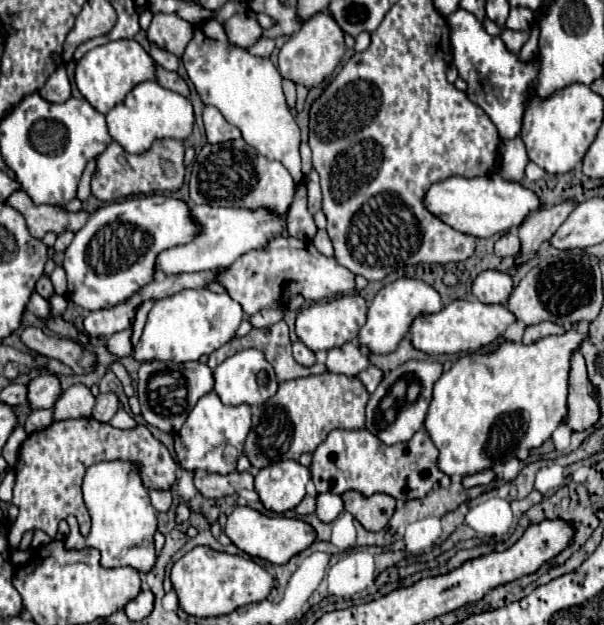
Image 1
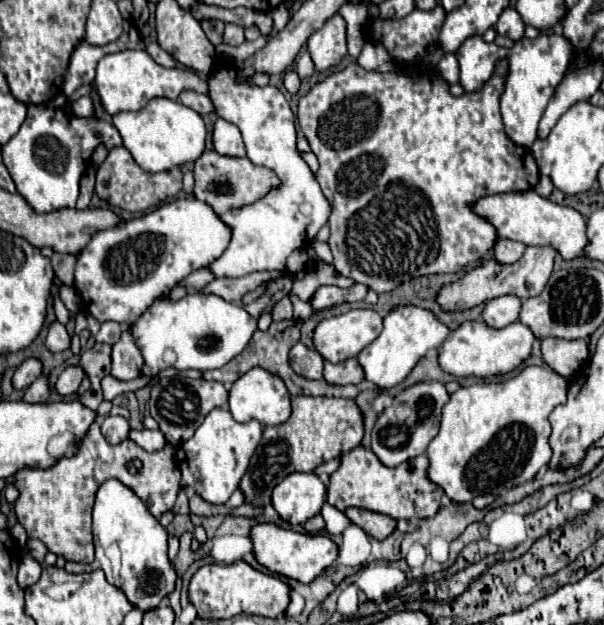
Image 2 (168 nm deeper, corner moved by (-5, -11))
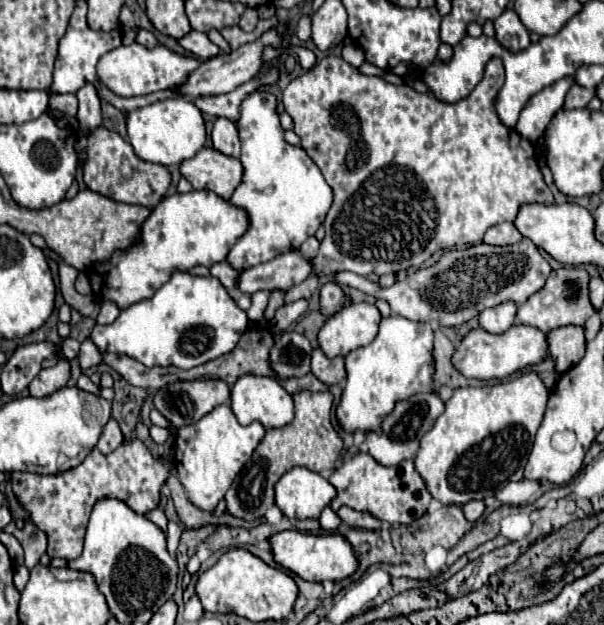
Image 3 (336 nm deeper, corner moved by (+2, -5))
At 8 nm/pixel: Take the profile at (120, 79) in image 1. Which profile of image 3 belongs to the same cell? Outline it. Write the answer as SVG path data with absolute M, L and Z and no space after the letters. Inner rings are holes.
M131 43L131 45L121 45L111 53L105 53L99 59L97 75L99 75L99 81L107 85L115 95L135 97L135 95L149 95L161 89L181 85L187 79L187 73L195 71L197 67L199 67L199 61L195 57L179 55L161 43L155 45L153 49L139 43Z

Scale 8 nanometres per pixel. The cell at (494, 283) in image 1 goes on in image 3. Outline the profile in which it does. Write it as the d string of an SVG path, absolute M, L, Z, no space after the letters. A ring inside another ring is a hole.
M507 301L503 305L485 309L479 315L479 323L481 323L481 327L485 331L501 335L501 333L505 333L515 323L515 315L517 315L517 305L511 303L511 301Z

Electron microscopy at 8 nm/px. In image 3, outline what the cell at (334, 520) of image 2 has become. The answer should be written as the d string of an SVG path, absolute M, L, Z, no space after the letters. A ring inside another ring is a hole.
M331 507L323 509L323 513L321 513L321 517L319 517L319 523L321 523L321 529L323 529L323 531L337 531L337 527L341 525L337 513L335 513Z

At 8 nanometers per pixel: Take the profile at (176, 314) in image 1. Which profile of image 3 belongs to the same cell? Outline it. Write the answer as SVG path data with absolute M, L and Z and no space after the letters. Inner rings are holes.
M173 271L169 281L165 281L153 297L143 299L139 303L129 305L127 309L121 311L121 315L111 323L111 325L95 325L91 339L93 343L107 353L123 353L147 367L181 367L181 369L191 369L197 365L203 365L207 361L213 361L225 353L229 353L241 333L247 329L249 319L247 313L237 307L237 303L229 297L227 289L219 283L215 277L199 277L191 275L187 271Z

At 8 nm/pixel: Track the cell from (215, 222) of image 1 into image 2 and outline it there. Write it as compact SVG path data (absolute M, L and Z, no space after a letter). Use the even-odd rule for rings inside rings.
M218 59L206 81L216 115L240 129L248 159L254 165L270 167L282 181L278 191L270 191L270 195L258 203L220 215L230 229L230 243L206 269L214 273L214 277L242 277L254 271L284 271L286 257L294 249L306 247L330 215L330 203L296 149L294 113L280 89L274 85L252 85L250 79L238 75L238 69L232 63Z

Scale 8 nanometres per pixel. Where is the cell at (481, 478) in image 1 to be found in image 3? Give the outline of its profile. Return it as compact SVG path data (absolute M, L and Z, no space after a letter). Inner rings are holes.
M469 501L469 503L463 507L463 513L465 513L465 517L467 517L471 523L479 521L481 515L483 515L483 511L485 511L485 505L483 505L481 501Z

